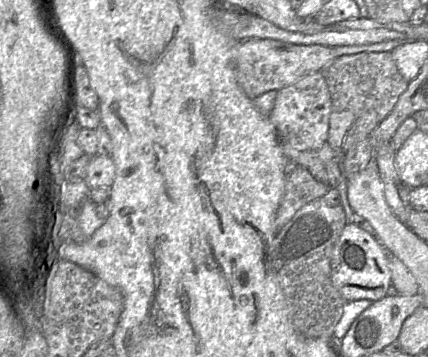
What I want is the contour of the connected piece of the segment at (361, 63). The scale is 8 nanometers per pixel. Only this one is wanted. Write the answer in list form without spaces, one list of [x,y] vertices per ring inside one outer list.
[[[364,52],[338,57],[320,71],[332,100],[328,144],[339,153],[350,128],[359,115],[373,114],[379,124],[392,112],[409,82],[400,74],[389,52]]]

